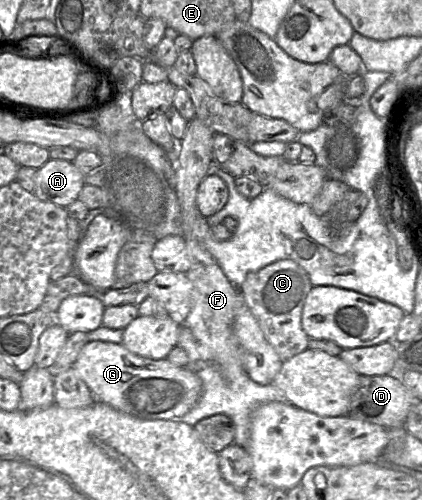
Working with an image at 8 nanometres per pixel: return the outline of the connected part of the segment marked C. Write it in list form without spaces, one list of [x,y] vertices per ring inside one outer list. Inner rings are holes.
[[[278,260],[248,273],[239,287],[242,300],[257,320],[266,340],[283,361],[308,348],[309,336],[302,328],[302,310],[312,287],[306,271],[292,260]]]

